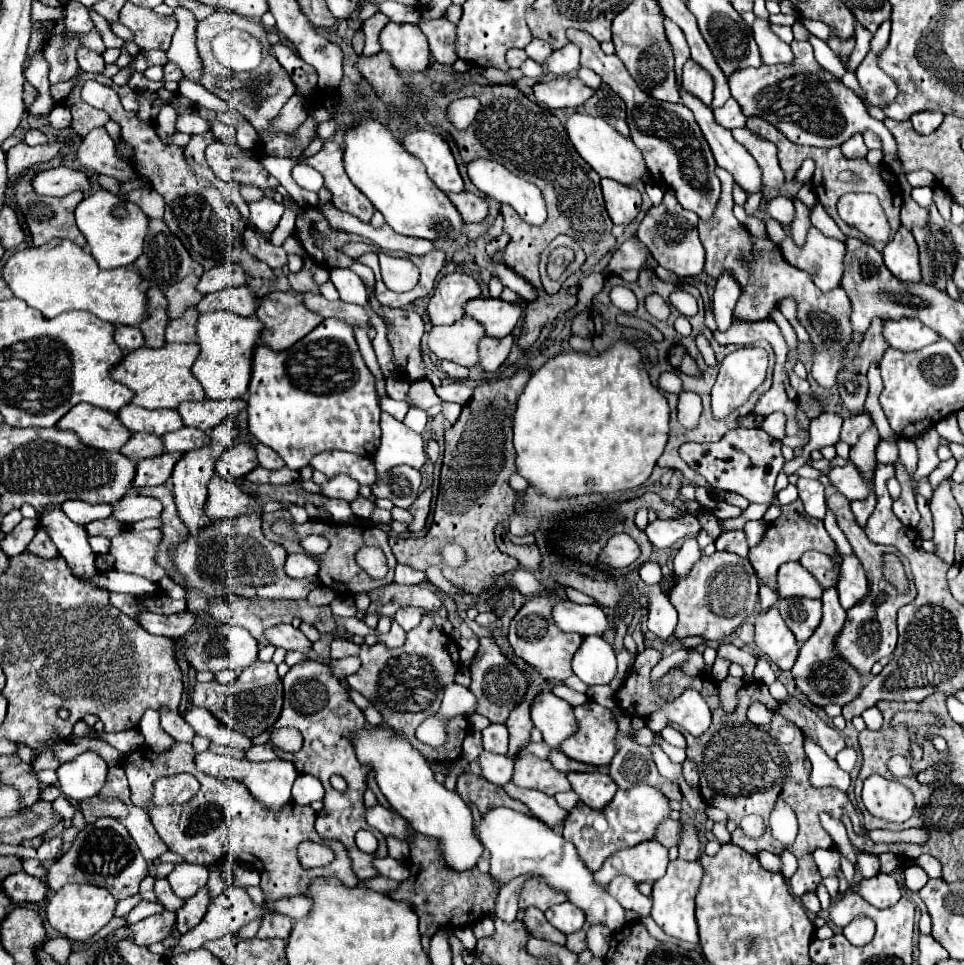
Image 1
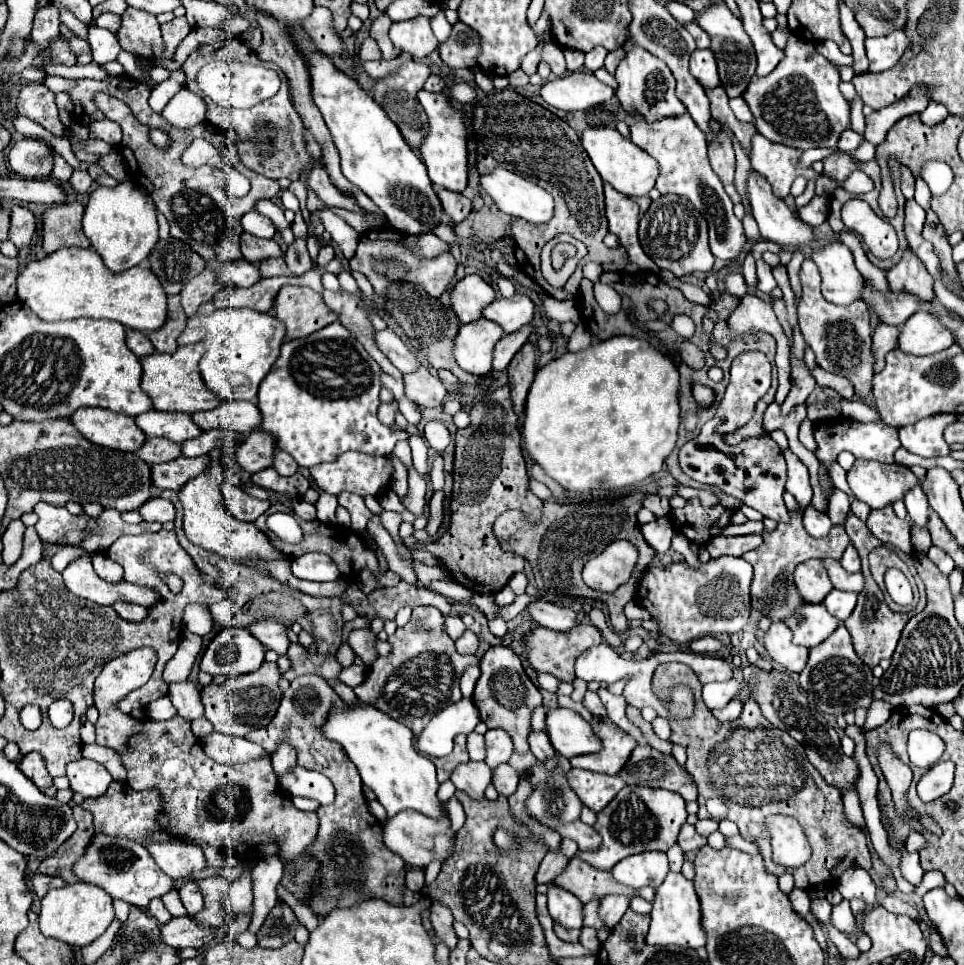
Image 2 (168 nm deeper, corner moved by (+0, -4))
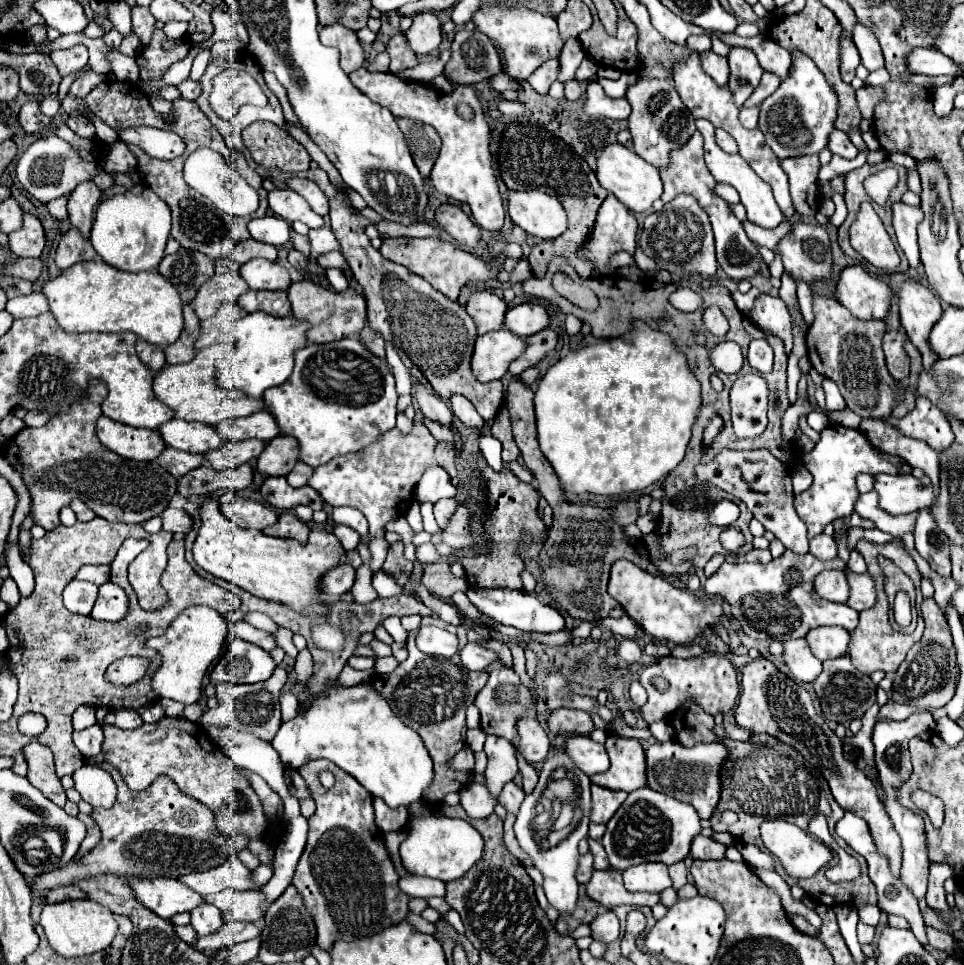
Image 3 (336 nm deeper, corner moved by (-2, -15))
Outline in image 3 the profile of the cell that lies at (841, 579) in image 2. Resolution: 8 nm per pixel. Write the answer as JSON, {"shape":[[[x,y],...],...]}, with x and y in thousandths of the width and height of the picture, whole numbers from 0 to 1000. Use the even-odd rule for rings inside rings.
{"shape":[[[880,595],[882,603],[882,622],[880,628],[894,634],[909,628],[909,609],[905,597],[898,595]]]}

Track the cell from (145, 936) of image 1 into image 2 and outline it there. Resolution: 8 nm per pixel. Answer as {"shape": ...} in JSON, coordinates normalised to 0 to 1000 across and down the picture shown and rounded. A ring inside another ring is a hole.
{"shape":[[[180,950],[174,956],[166,959],[166,975],[180,981],[201,981],[207,983],[222,973],[222,963],[218,961],[205,961],[199,950]]]}

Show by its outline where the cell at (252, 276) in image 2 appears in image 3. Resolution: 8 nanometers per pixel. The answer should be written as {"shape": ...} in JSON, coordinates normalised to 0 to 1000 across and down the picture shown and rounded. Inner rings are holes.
{"shape":[[[263,267],[249,276],[249,284],[261,301],[299,301],[303,294],[299,278],[274,267]]]}

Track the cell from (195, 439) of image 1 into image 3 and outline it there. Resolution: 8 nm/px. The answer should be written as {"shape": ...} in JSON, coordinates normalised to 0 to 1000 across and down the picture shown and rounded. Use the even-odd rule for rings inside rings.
{"shape":[[[251,456],[251,458],[234,458],[232,462],[214,470],[216,479],[224,487],[239,487],[251,483],[259,477],[266,477],[276,464],[272,456]]]}

